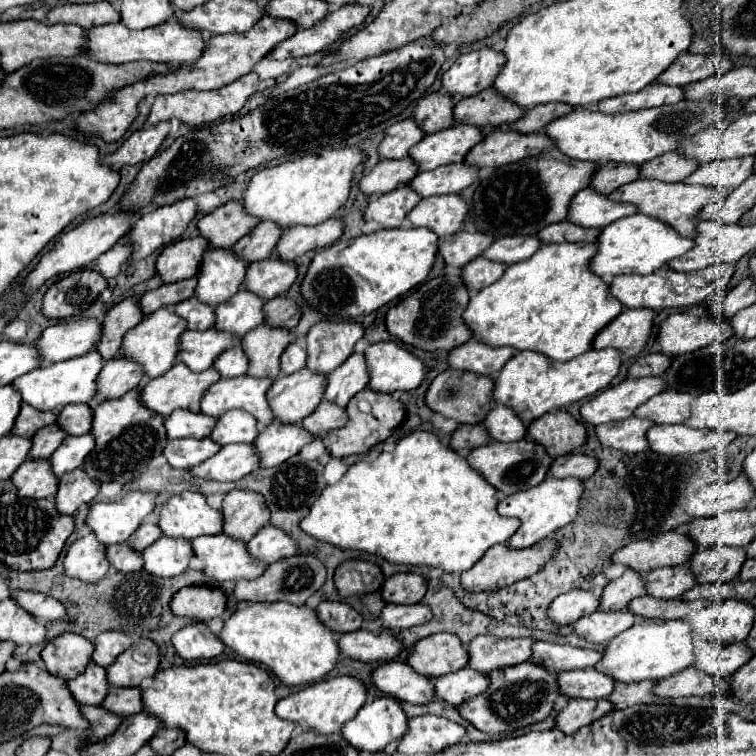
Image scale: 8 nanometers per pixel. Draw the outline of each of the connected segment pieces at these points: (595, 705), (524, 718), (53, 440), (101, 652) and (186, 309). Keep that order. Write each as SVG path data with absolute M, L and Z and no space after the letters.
M574 698L568 702L568 706L556 716L554 728L564 734L574 734L582 726L592 724L594 720L602 718L612 710L612 704L608 700L582 700Z
M522 662L518 666L494 670L488 674L488 678L488 690L464 700L460 706L460 716L486 734L506 734L534 724L538 720L544 720L552 712L554 700L558 698L556 674L532 662Z
M56 424L38 430L38 432L32 436L32 454L28 454L28 458L30 458L30 460L48 458L48 456L60 446L60 442L64 440L64 436L66 436L66 434L64 434Z
M102 632L94 640L94 654L92 662L98 666L110 666L124 650L128 650L134 644L134 638L124 632Z
M194 296L176 304L174 312L186 320L188 330L208 330L214 326L214 308L196 300Z

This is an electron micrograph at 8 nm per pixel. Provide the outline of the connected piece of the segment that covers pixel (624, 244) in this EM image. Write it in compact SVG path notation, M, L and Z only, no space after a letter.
M632 214L632 216L626 216L626 218L612 222L610 226L606 226L600 232L598 252L590 260L590 270L604 280L610 280L620 274L632 274L632 272L652 274L654 270L658 270L660 266L664 266L672 258L682 256L690 248L692 248L692 240L682 238L668 224L658 222L658 220L644 216L644 214Z

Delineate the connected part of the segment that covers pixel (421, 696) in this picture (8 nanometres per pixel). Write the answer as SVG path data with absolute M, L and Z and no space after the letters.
M386 662L372 672L372 684L386 696L410 704L434 700L434 682L416 674L406 662Z

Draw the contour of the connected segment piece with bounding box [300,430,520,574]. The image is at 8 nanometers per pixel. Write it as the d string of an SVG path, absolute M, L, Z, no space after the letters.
M416 430L396 444L394 454L382 452L376 460L360 460L346 470L340 482L326 486L308 516L300 522L300 530L340 550L368 552L400 566L430 566L450 574L462 574L470 570L490 546L508 542L520 526L516 518L498 516L496 504L496 490L472 470L462 456L448 450L436 434Z

